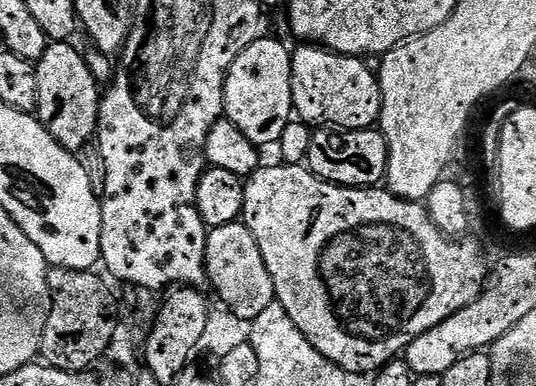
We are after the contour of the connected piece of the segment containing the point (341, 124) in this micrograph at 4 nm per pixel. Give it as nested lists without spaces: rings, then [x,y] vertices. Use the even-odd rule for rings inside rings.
[[[300,45],[292,51],[292,105],[305,124],[345,131],[375,128],[380,118],[380,80],[366,69],[363,58],[340,55],[319,45]]]

